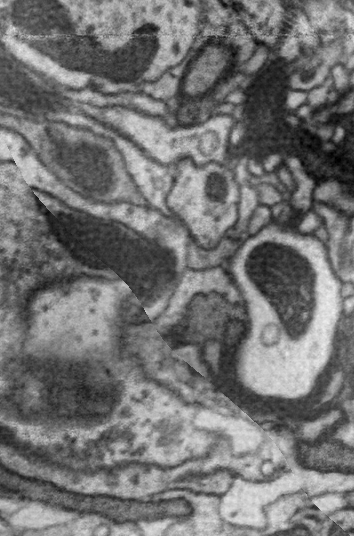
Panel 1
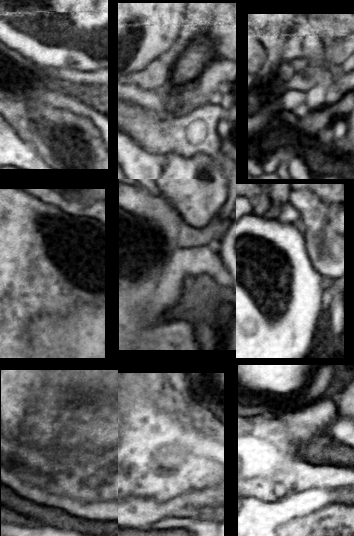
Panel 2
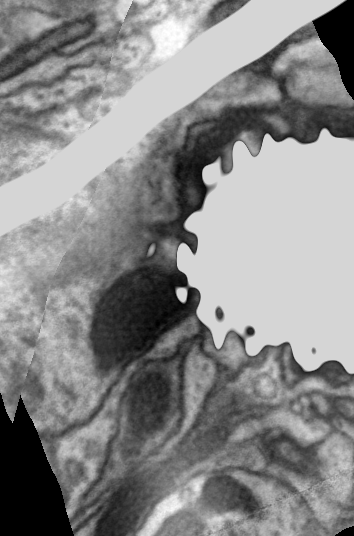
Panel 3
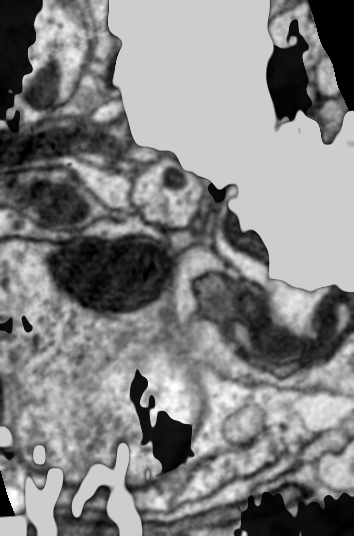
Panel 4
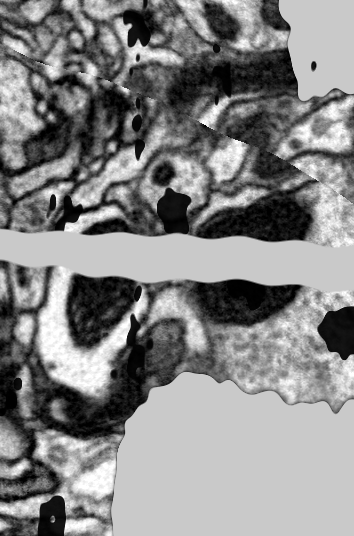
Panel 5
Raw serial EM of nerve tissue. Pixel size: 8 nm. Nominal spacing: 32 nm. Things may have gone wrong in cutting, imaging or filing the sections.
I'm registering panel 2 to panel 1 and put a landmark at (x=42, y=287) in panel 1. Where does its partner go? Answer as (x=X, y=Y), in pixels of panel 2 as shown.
(x=39, y=310)

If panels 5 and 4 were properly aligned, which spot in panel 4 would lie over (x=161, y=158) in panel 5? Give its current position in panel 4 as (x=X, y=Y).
(x=172, y=166)

